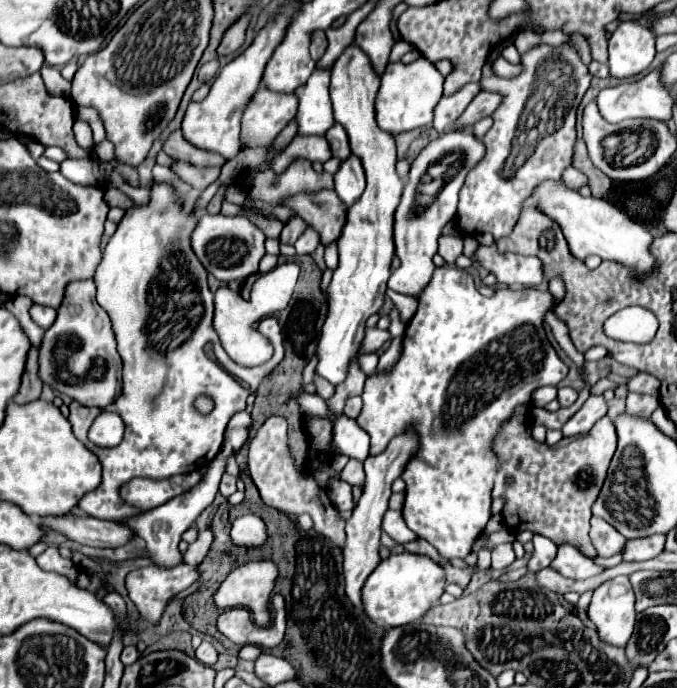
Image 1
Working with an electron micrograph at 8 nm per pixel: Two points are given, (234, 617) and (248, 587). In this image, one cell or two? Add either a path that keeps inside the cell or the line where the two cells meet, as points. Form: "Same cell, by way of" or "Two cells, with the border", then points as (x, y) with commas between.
Two cells, with the border (222, 611), (234, 607), (247, 607), (249, 610), (252, 610), (255, 623), (265, 628), (265, 626), (271, 624), (269, 604), (272, 593), (274, 593)

